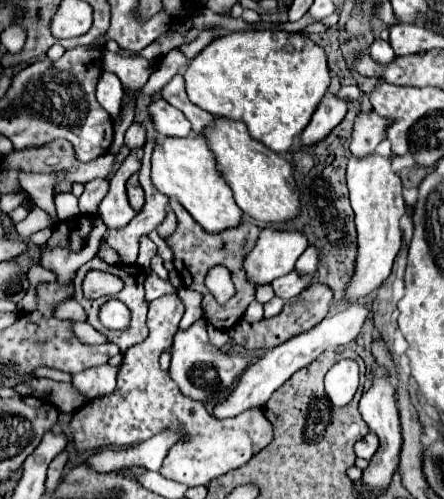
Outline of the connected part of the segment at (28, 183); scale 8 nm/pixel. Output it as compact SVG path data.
M20 173L20 185L22 189L26 189L26 193L30 193L30 197L34 199L34 203L46 211L50 215L52 227L56 227L60 223L60 219L56 217L56 207L54 207L54 183L60 179L58 173Z

